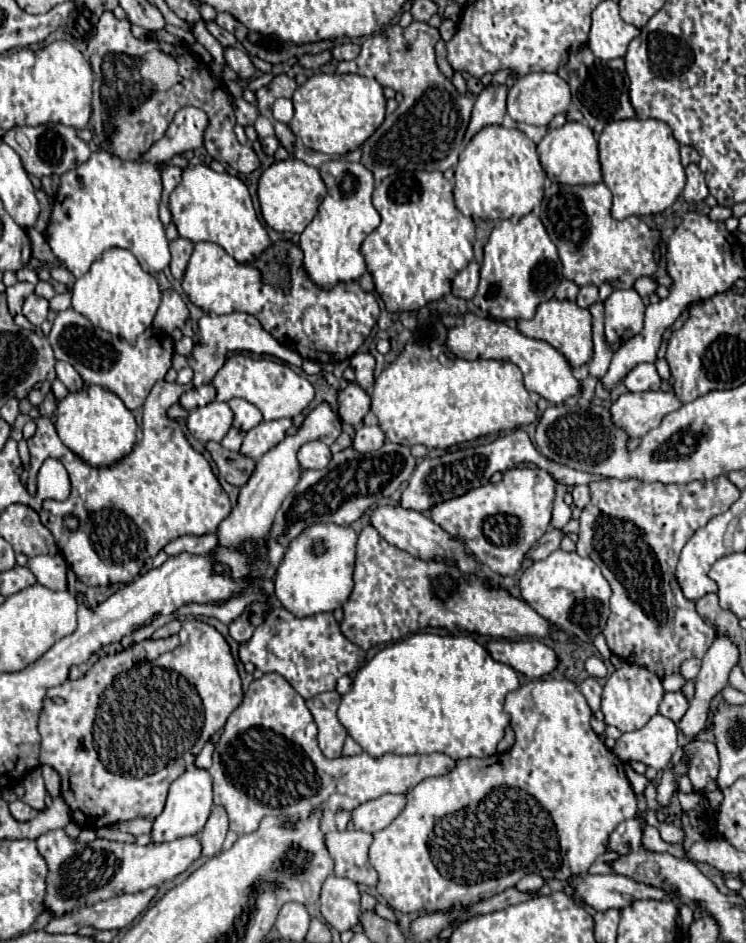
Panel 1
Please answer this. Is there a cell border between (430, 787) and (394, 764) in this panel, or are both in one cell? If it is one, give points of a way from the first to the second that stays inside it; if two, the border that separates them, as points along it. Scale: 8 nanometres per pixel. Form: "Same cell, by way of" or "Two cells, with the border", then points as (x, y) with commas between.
Two cells, with the border (405, 795), (411, 788), (417, 786), (421, 780), (446, 774), (450, 769), (453, 769), (456, 761)

